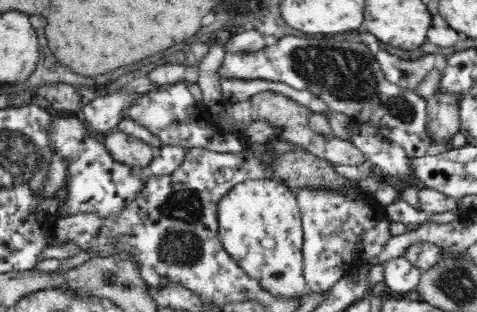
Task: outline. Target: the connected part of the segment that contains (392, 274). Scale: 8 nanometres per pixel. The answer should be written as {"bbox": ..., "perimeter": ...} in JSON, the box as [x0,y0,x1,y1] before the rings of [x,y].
{"bbox":[384,256,422,293],"perimeter":[[[404,256],[387,261],[384,271],[384,283],[398,293],[417,289],[422,270]]]}

